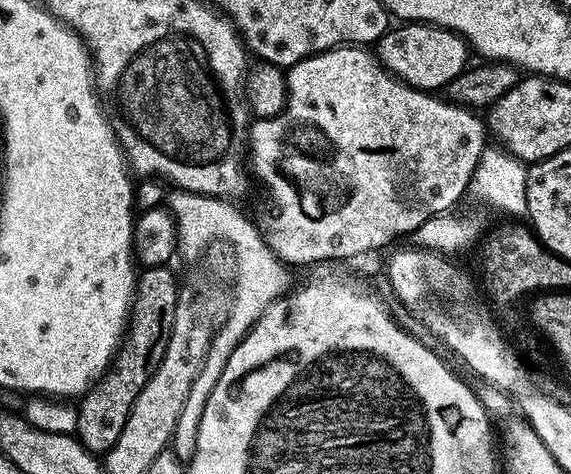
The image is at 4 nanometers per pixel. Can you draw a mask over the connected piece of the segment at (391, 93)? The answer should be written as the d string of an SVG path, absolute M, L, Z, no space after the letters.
M341 46L339 48L330 48L327 52L317 52L311 56L306 57L304 60L299 60L297 64L291 65L287 69L286 77L287 77L287 100L285 102L284 109L281 110L276 117L266 117L262 119L262 128L258 127L258 130L250 130L254 133L254 142L256 142L256 138L278 138L278 136L282 136L282 142L286 144L286 146L290 146L290 148L294 148L300 156L306 156L306 152L310 152L308 156L306 156L306 160L312 160L312 162L316 162L316 164L324 164L324 166L332 166L332 164L336 164L336 146L340 148L338 150L338 154L340 154L340 162L350 162L350 158L356 162L356 196L354 196L354 200L352 200L352 206L346 206L346 208L342 208L344 212L334 212L334 214L330 214L330 216L324 216L324 218L320 218L320 222L314 222L310 228L284 228L284 230L280 230L278 234L274 234L274 229L269 227L266 232L266 239L268 241L269 247L272 248L273 254L275 256L279 256L281 260L284 261L285 264L289 266L295 266L295 264L316 264L319 260L340 260L340 262L346 262L352 256L363 256L365 254L375 253L377 250L384 250L380 248L384 248L387 246L391 240L396 240L399 236L407 237L409 234L416 231L418 226L422 226L422 222L426 222L426 218L430 218L431 216L435 216L437 214L447 213L449 210L455 209L452 208L456 203L459 202L460 199L464 196L464 191L469 191L470 185L472 184L472 175L474 174L474 170L478 166L478 162L480 161L481 154L484 153L484 149L486 147L486 141L484 141L484 132L486 136L486 124L479 120L477 113L475 111L469 110L467 107L461 106L459 104L449 102L447 99L442 98L439 100L439 95L433 94L428 90L421 90L419 88L411 88L409 84L405 84L403 80L392 75L391 72L388 71L387 68L383 67L377 59L375 55L372 56L367 47L364 46Z

